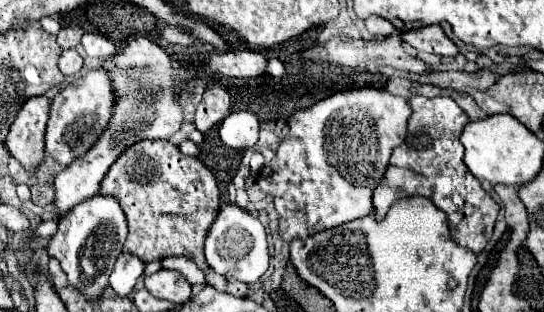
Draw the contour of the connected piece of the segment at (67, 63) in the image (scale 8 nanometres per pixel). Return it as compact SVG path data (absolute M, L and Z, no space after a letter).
M63 50L63 54L59 56L59 70L65 76L75 76L77 72L81 72L83 68L83 58L77 50Z

